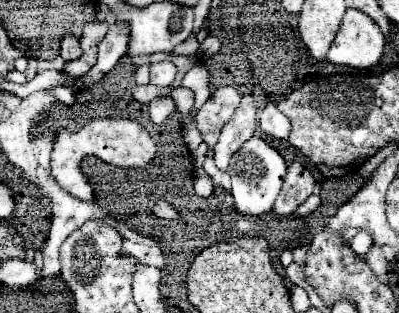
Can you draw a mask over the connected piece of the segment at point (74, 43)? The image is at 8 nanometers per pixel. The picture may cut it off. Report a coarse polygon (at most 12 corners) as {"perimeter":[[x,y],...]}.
{"perimeter":[[64,35],[60,43],[62,59],[74,61],[82,55],[74,35]]}

